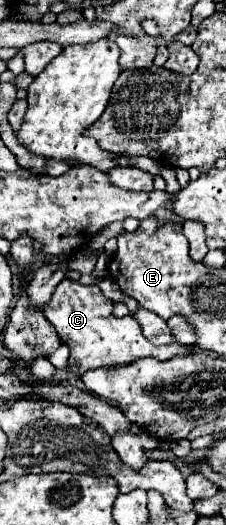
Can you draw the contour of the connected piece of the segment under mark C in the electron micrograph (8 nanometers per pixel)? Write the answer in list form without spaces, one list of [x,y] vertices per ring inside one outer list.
[[[63,280],[51,300],[45,304],[45,318],[57,328],[57,334],[61,336],[61,342],[71,348],[69,354],[69,370],[75,374],[81,374],[85,370],[93,370],[97,366],[117,366],[125,362],[133,362],[137,358],[153,356],[157,360],[169,360],[173,356],[185,356],[185,354],[195,354],[193,346],[181,346],[181,344],[165,344],[165,346],[155,346],[151,344],[143,332],[141,326],[137,326],[137,320],[133,316],[123,316],[115,318],[111,314],[113,302],[101,294],[101,290],[93,286],[83,286],[79,282]]]

